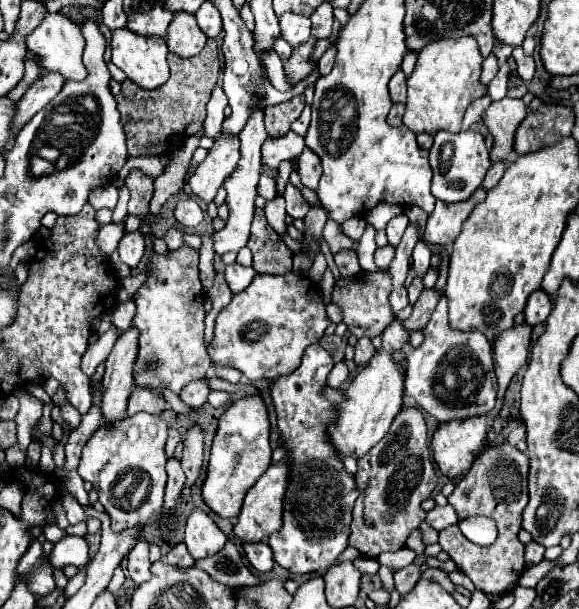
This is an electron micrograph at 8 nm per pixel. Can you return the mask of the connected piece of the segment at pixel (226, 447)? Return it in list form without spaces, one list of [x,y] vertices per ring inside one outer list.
[[[259,394],[245,396],[233,402],[219,418],[219,428],[213,438],[207,466],[207,480],[203,484],[203,498],[215,514],[223,518],[235,518],[241,512],[247,490],[253,486],[253,482],[257,482],[257,478],[263,476],[263,472],[271,464],[269,434],[271,422],[267,404]]]

